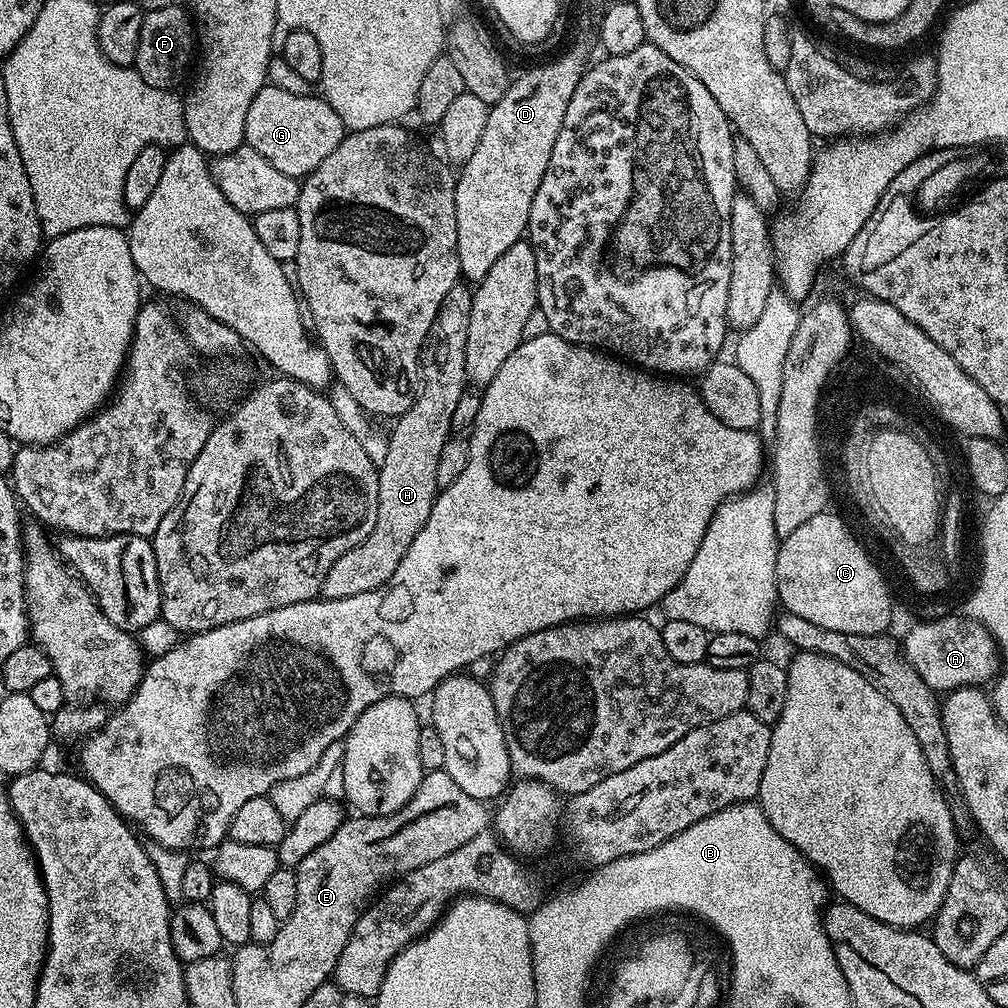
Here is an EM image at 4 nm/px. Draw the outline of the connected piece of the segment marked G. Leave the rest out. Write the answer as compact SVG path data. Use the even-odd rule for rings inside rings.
M265 86L254 94L254 102L250 102L250 110L246 110L246 130L244 144L258 150L270 166L282 170L282 174L303 178L309 176L334 150L338 150L338 142L342 142L346 129L342 118L334 114L327 99L313 94L289 94L287 90L278 90Z

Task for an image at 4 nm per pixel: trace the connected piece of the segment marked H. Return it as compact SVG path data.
M458 282L442 298L442 306L430 326L424 346L420 350L420 379L416 400L406 414L395 417L392 433L388 436L388 449L384 461L378 464L378 522L374 530L354 550L346 550L320 587L320 596L326 600L350 598L354 594L366 594L382 586L398 570L398 562L406 558L406 550L426 518L430 518L432 503L438 489L438 454L446 446L452 432L451 423L458 400L469 387L466 374L466 330L470 326L470 306L473 289L467 283Z

